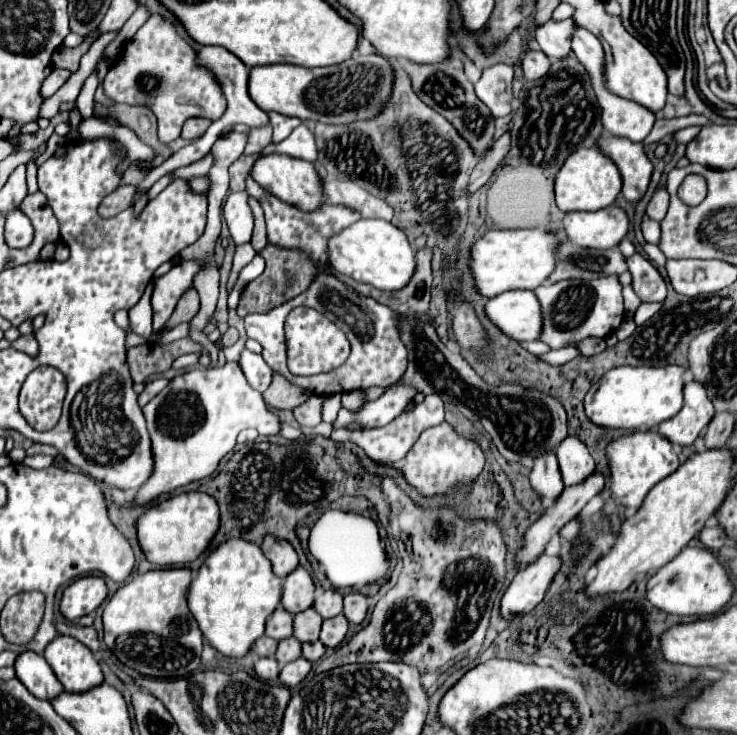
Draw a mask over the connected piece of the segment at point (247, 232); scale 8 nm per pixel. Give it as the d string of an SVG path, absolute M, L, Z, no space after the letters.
M245 192L231 194L223 206L223 216L235 246L247 244L253 232L253 212L247 204L247 194Z

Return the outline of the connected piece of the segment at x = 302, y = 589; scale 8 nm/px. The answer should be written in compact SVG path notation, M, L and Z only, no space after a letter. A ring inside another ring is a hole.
M295 568L283 582L283 598L281 604L287 612L303 612L313 606L315 584L305 568Z

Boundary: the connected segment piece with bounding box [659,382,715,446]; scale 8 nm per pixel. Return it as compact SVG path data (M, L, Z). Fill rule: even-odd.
M699 382L685 384L685 406L677 416L659 424L661 436L679 446L691 446L713 418L713 404Z

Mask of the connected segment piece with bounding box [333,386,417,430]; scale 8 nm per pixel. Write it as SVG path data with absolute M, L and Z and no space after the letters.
M395 386L389 388L381 398L363 404L361 410L349 412L345 408L339 410L337 420L333 422L333 428L347 428L351 424L359 424L361 430L371 430L371 428L381 428L389 424L395 416L399 416L407 402L415 398L415 388L409 386Z

